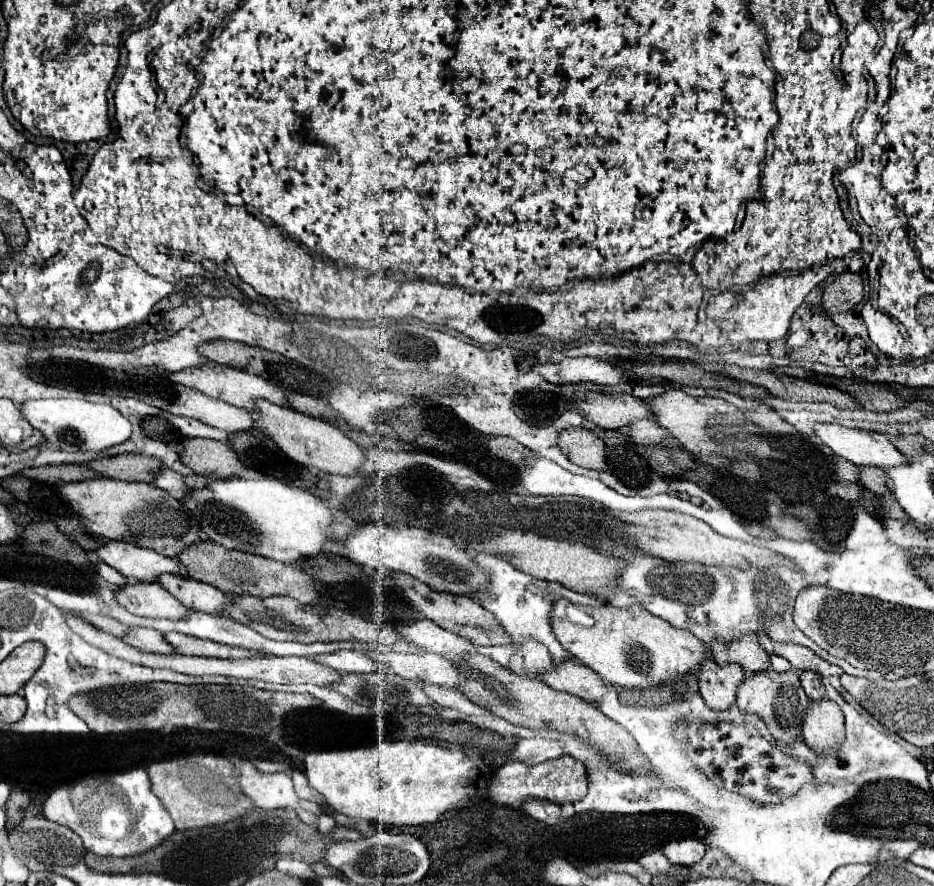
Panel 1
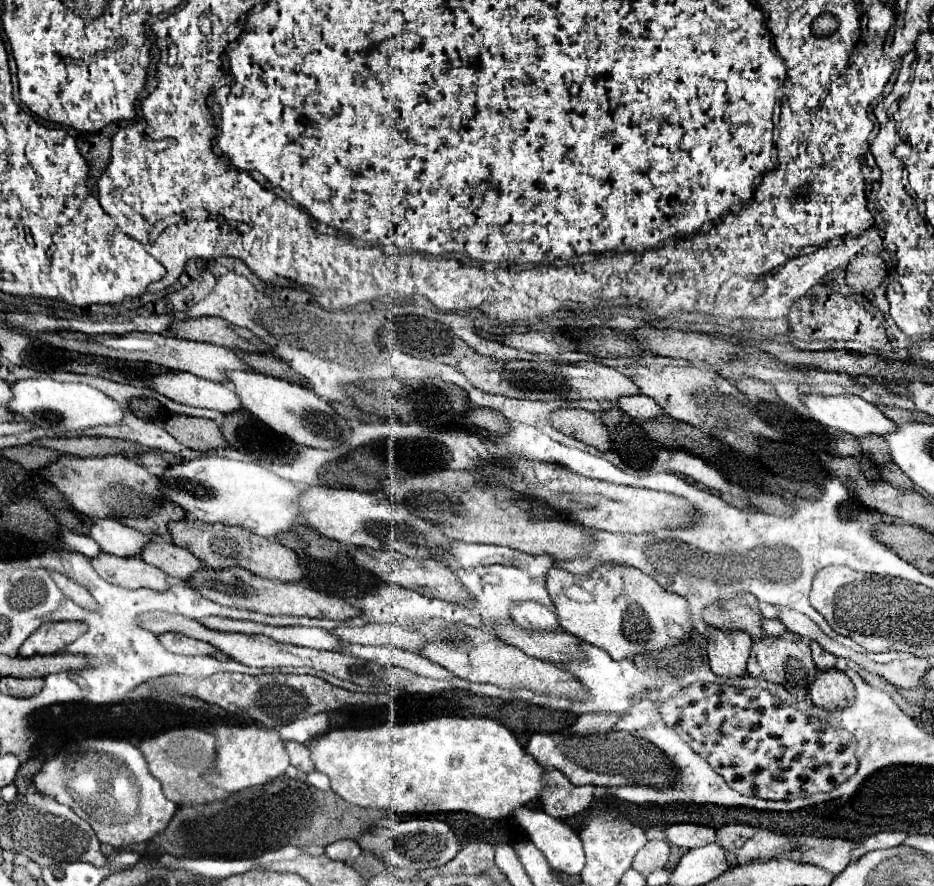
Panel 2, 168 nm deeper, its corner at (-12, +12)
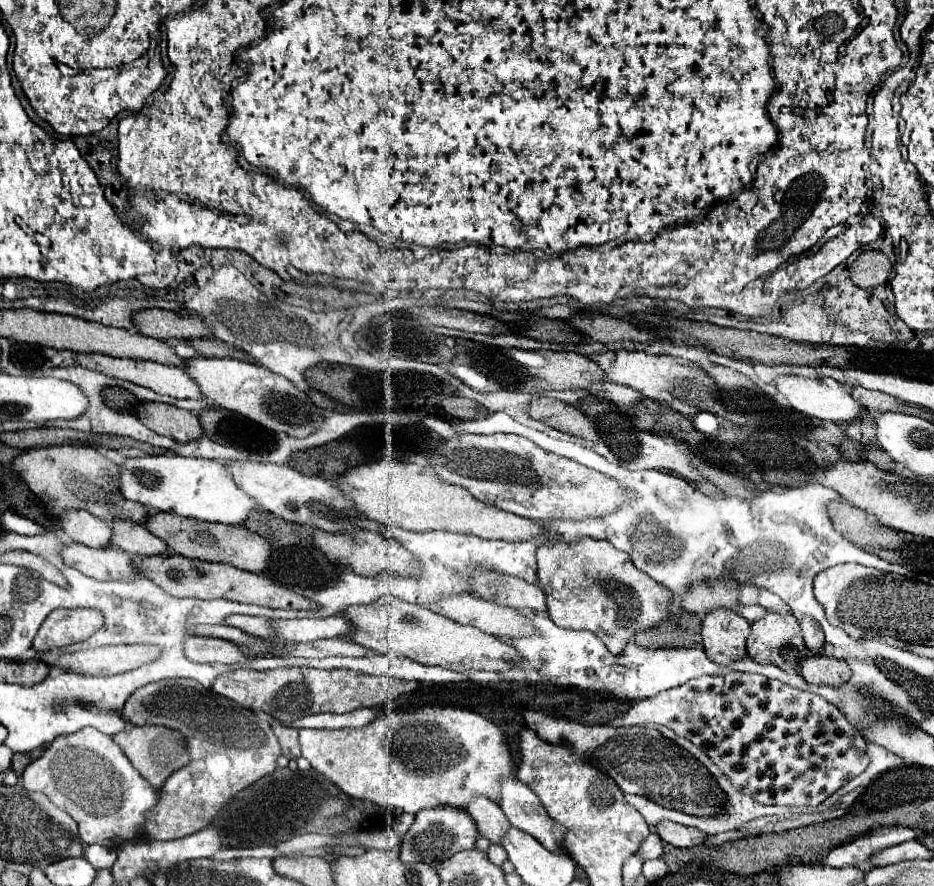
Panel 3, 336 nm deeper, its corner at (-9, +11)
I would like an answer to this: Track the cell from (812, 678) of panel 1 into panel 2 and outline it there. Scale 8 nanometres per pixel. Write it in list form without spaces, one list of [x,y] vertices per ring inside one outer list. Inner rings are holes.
[[[812,642],[812,658],[814,658],[814,664],[818,670],[828,670],[828,668],[836,668],[836,656],[822,650],[816,642]]]

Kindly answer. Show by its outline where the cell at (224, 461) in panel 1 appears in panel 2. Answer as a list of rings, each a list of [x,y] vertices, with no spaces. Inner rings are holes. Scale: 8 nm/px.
[[[174,414],[170,420],[166,420],[166,430],[184,446],[198,452],[210,452],[218,448],[228,448],[228,442],[224,440],[220,426],[206,418],[190,418],[190,416],[178,416]]]

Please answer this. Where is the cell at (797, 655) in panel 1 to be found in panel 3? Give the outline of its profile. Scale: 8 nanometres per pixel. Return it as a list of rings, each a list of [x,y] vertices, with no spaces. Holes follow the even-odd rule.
[[[739,585],[739,603],[741,605],[755,605],[757,603],[757,587]]]

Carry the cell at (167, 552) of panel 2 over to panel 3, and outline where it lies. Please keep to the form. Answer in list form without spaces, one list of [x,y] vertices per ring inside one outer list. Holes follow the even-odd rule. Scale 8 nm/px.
[[[111,521],[113,529],[113,545],[131,553],[131,555],[167,555],[167,543],[155,537],[151,531],[147,531],[145,525],[133,523],[133,521]]]

